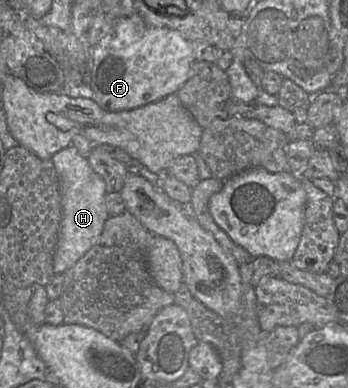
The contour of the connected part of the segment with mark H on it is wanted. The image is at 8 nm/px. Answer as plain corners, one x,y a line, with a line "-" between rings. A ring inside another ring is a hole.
68,146
55,153
51,161
56,169
60,181
61,194
61,221
53,260
53,271
55,275
62,275
75,266
77,261
83,257
98,241
104,224
109,218
106,207
106,184
104,180
91,168
88,159
81,156
77,148

